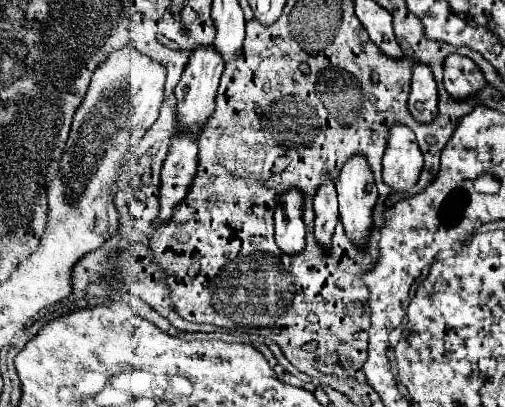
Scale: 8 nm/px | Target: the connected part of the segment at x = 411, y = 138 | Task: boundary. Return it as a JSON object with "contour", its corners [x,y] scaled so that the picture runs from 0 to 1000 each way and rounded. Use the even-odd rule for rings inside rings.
{"contour":[[[784,302],[768,332],[760,371],[760,445],[784,469],[812,464],[836,420],[836,371],[828,361],[820,322]]]}

